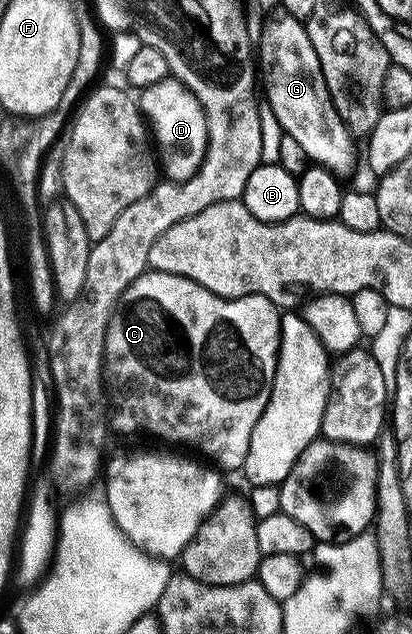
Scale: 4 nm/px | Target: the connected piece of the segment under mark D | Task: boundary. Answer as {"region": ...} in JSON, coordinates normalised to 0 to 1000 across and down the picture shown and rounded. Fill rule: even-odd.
{"region":[[[413,120],[340,144],[335,167],[367,194],[398,276],[413,285],[449,287],[478,273],[505,230],[498,177],[481,155],[447,132]]]}

